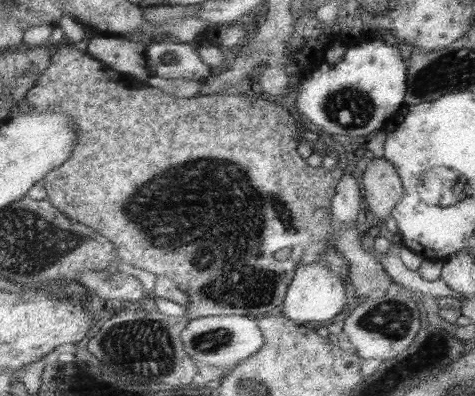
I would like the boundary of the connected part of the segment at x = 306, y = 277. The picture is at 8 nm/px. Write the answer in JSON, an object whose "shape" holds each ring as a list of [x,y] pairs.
{"shape":[[[325,261],[301,264],[297,268],[293,282],[290,283],[284,304],[284,316],[299,325],[326,325],[334,316],[338,316],[348,302],[348,286],[340,279],[340,273],[334,272]]]}

